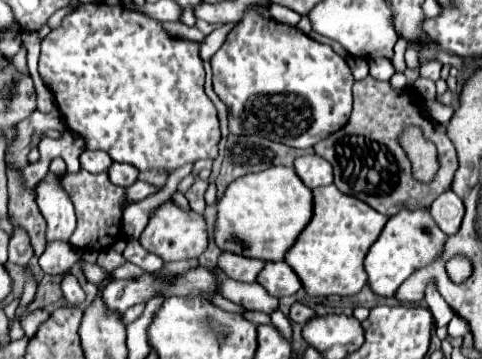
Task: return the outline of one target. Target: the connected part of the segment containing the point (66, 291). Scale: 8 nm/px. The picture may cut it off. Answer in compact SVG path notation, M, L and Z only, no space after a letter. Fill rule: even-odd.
M67 274L65 280L63 280L63 284L61 284L61 288L63 288L63 296L65 296L65 300L67 300L71 306L79 306L79 304L85 300L85 292L83 292L81 286L77 284L75 276Z

